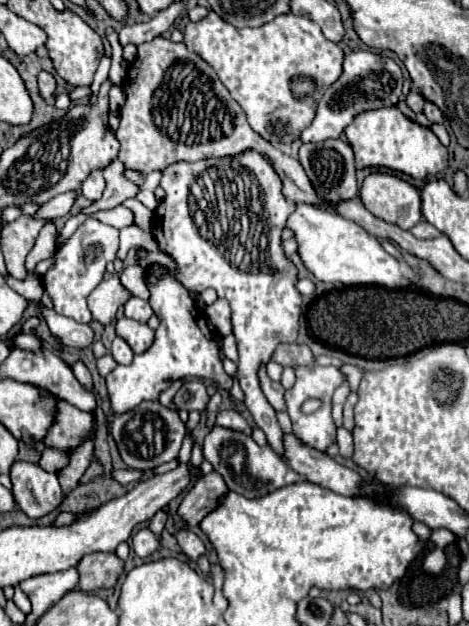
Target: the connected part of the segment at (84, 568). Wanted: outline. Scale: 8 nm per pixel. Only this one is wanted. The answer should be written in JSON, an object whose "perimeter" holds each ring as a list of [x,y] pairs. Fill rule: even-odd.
{"perimeter":[[[91,553],[85,555],[77,563],[79,571],[79,589],[89,593],[89,591],[99,591],[99,589],[111,589],[119,575],[123,573],[125,561],[119,559],[115,553]]]}

